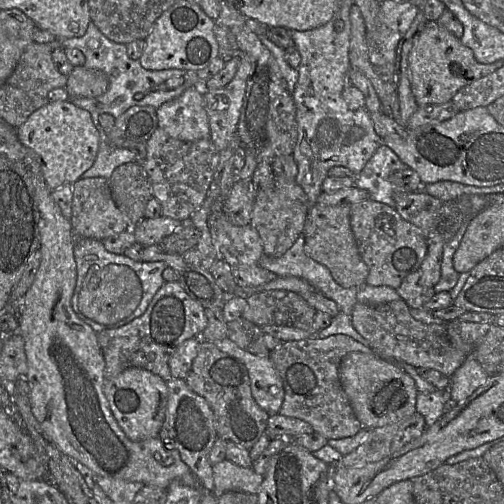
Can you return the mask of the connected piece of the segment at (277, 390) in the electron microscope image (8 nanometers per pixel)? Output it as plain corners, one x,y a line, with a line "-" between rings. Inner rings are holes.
228,337
213,342
219,350
241,361
247,368
254,400
269,415
279,413
284,400
283,382
270,357
260,357
238,347

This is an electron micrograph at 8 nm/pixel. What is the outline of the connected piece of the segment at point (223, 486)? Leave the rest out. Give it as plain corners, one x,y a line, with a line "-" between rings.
228,459
212,466
215,496
226,492
257,494
264,476
257,474
252,467
243,468

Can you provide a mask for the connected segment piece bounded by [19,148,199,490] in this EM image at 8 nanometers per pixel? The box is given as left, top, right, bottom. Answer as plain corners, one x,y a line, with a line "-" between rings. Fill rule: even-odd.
26,150
26,165
32,173
35,200
40,213
40,265
34,281
20,302
19,333
25,342
30,384
32,413
47,440
74,462
80,462
93,471
95,476
106,476
144,485
168,489
173,480
198,487
199,482
175,449
167,449
161,438
154,437
134,442
130,440
114,418
104,394
105,359
98,342
97,333
73,311
71,299
76,284
74,256
75,234
70,219
61,213
44,180
36,154

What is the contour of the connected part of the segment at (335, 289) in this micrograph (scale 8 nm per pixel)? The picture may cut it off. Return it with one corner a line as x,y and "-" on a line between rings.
302,233
283,255
280,257
272,257
263,254
258,260
258,265
273,272
277,276
293,276
304,279
309,282
317,291
336,302
338,306
338,314
332,318
331,324
328,327
320,330
317,333
316,337
325,339
332,335
344,334
371,349
367,344
367,341
355,330
351,321
353,307
358,302
356,296
359,287
344,288
340,286
333,279
331,272
326,266
318,263
306,255
304,252
304,244
305,238
304,234

